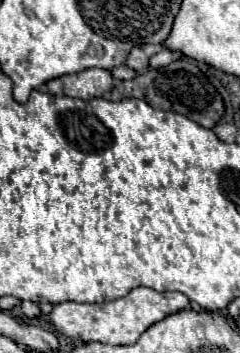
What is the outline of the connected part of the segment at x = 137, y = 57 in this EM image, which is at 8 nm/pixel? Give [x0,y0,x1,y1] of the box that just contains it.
[127,44,163,74]

